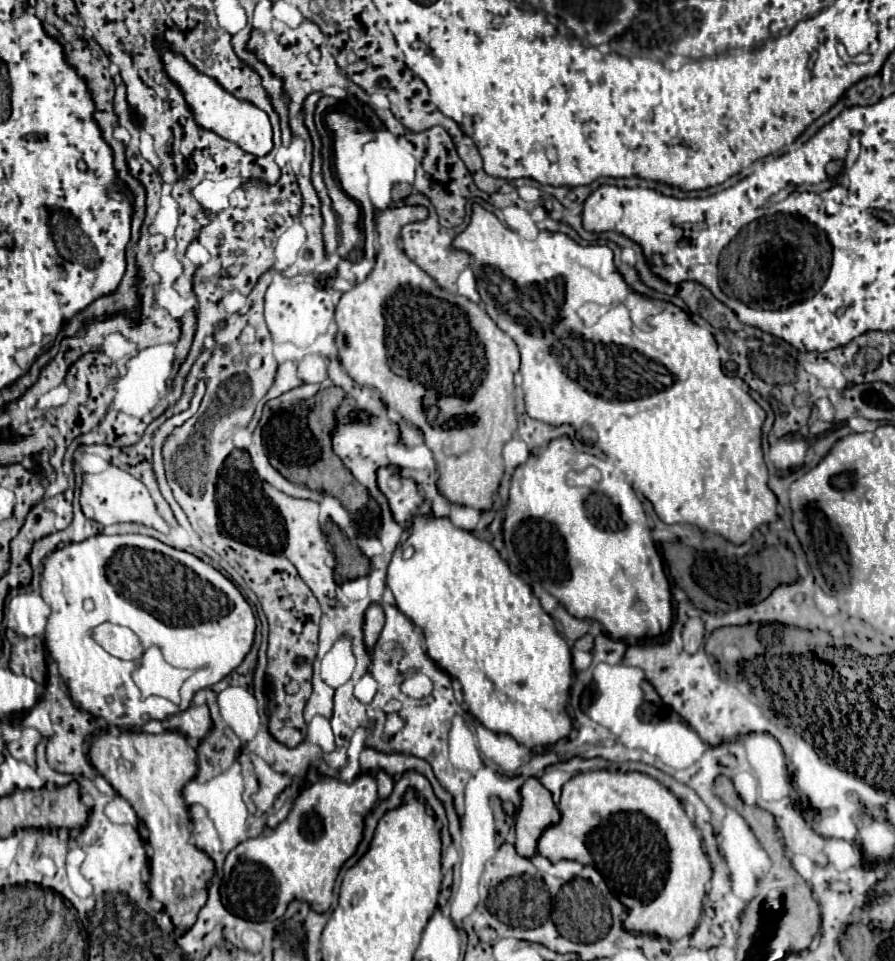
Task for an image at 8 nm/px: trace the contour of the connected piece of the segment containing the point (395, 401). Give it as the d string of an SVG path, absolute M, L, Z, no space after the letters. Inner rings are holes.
M402 206L378 212L376 228L380 234L380 250L372 274L348 290L336 306L336 346L344 370L362 386L372 386L380 392L382 400L390 410L398 412L404 420L424 432L426 446L434 452L438 464L438 492L452 504L470 506L486 512L492 508L492 496L504 476L502 448L512 440L516 432L516 410L514 410L514 382L512 376L520 368L520 352L514 340L502 332L486 310L472 300L442 290L422 268L418 268L404 250L398 248L400 230L404 224L424 220L426 208ZM428 410L436 410L436 418L430 424ZM450 420L470 420L464 424L472 436L472 448L460 458L446 456L438 442L438 422L448 424Z

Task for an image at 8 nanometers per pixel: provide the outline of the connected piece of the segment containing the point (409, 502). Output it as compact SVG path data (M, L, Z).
M394 468L378 470L378 486L386 494L396 522L398 516L412 516L416 506L424 502L424 496L420 494L416 482L402 478Z

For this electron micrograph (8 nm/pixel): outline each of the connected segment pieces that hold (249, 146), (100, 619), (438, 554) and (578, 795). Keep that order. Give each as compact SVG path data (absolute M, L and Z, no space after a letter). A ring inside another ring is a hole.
M158 42L158 48L160 48L162 62L164 62L164 68L166 68L168 76L184 90L186 102L188 102L190 110L194 112L196 122L202 128L212 130L218 136L236 142L242 150L246 150L248 154L254 154L254 156L266 156L272 150L272 146L274 146L272 124L270 124L270 118L264 110L260 110L252 102L238 100L236 96L226 92L216 80L212 80L208 76L202 76L192 64L186 62L184 56L178 56L176 52L170 52L170 48L164 42Z
M98 534L80 544L68 544L64 548L58 548L52 554L48 554L44 562L40 586L42 586L44 602L52 608L52 614L48 616L48 626L44 632L44 644L50 650L50 656L54 658L54 662L58 664L60 676L64 684L68 686L70 698L82 710L94 714L96 718L104 718L108 724L114 724L118 728L126 728L126 726L140 728L150 718L160 718L160 700L142 700L130 676L132 670L136 668L134 660L142 656L146 644L158 646L172 666L196 670L196 674L190 676L182 686L182 702L178 708L186 710L192 702L192 696L198 690L220 682L224 676L228 676L234 668L242 664L254 640L256 620L254 620L250 604L242 598L240 590L226 576L214 570L210 564L202 562L200 558L188 552L170 548L150 536ZM112 574L118 574L118 586L114 586ZM88 598L94 602L94 610L84 610L84 602Z
M420 516L414 520L412 524L412 534L410 534L410 544L400 544L390 560L388 566L388 586L396 596L396 604L398 608L416 624L422 628L424 632L424 640L426 640L426 652L428 656L442 668L448 670L448 674L452 678L458 678L462 686L462 694L464 702L468 704L468 710L474 718L478 718L488 730L498 732L498 734L508 734L512 736L516 742L528 746L528 748L546 748L556 744L558 740L566 738L572 732L572 718L566 712L568 700L570 700L570 686L572 686L572 658L570 658L570 646L568 642L558 634L554 620L542 610L542 606L538 604L538 608L530 608L534 602L534 594L530 590L530 586L526 582L522 582L518 576L514 576L508 568L508 564L500 558L500 554L494 550L494 546L486 540L480 540L476 536L472 536L466 530L456 528L448 518L432 518L432 516ZM412 546L414 548L414 556L404 560L402 552L404 548Z
M584 772L564 784L558 808L562 818L558 824L544 830L538 842L538 854L550 862L576 860L594 866L604 878L608 878L604 882L610 892L630 912L624 920L624 930L628 932L652 934L668 938L670 942L694 932L702 914L702 898L712 876L712 866L702 850L700 834L686 816L682 802L666 786L642 772Z

